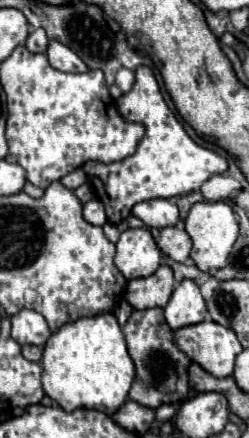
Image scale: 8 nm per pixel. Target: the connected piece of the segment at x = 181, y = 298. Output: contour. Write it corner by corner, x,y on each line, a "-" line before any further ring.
184,279
172,293
168,305
164,307
166,323
172,331
188,325
202,323
206,319
206,303
194,281

